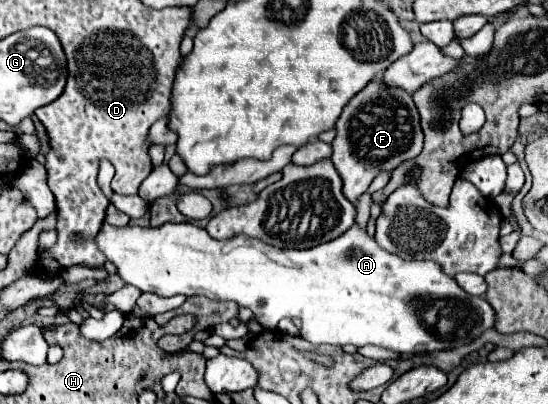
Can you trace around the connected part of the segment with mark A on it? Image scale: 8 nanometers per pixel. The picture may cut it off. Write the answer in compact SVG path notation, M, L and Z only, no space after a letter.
M103 223L101 231L95 235L95 245L101 249L107 261L117 267L119 277L125 283L139 287L141 291L149 291L161 297L173 297L181 293L187 297L203 295L211 301L235 301L241 307L249 307L255 315L255 321L259 321L267 329L275 329L283 317L299 317L302 321L300 336L313 345L377 345L399 355L419 355L453 349L455 343L435 337L421 317L423 307L437 299L459 299L467 301L471 307L475 301L475 311L479 313L479 321L475 323L473 331L475 338L495 327L495 311L483 297L473 299L471 295L467 295L457 285L457 281L453 277L447 277L433 261L403 261L399 255L383 251L375 243L375 239L371 239L366 230L359 229L357 225L353 225L341 237L311 249L279 249L247 235L235 235L227 241L217 241L205 229L193 223L165 223L161 227L113 227L109 223Z

